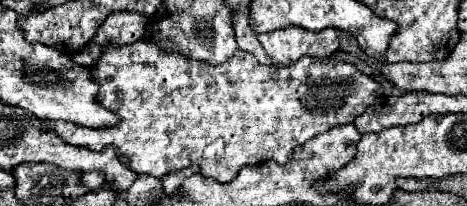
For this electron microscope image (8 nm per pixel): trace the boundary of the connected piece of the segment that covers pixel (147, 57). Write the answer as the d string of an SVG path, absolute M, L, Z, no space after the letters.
M134 42L134 44L128 44L124 48L104 48L104 56L100 56L100 60L92 66L92 80L96 80L100 84L100 90L98 90L98 102L116 112L116 116L120 118L118 124L114 126L106 126L106 128L86 128L86 126L78 126L74 122L46 122L46 130L50 132L56 132L64 142L72 144L72 146L84 146L88 150L104 150L106 146L108 148L114 148L116 154L120 156L120 160L124 160L124 164L128 162L128 166L136 172L136 174L150 174L150 176L156 176L156 178L164 178L166 174L170 172L178 172L178 170L186 170L190 166L196 166L198 172L204 176L204 178L214 178L216 182L230 182L236 178L236 174L240 172L240 168L246 165L258 164L258 162L266 162L266 160L276 160L278 164L286 164L292 150L300 144L304 144L306 140L314 138L316 134L322 134L322 132L328 132L330 128L334 126L340 126L340 124L352 124L356 120L356 116L364 114L364 110L368 106L372 106L378 98L380 98L380 82L376 82L374 78L370 76L364 76L358 72L358 68L354 64L346 64L346 62L334 62L334 60L316 60L316 58L310 58L310 56L304 56L300 58L298 62L294 62L292 66L264 66L256 60L256 56L244 52L244 50L238 50L226 64L220 64L220 66L212 66L212 64L204 64L204 62L196 62L196 60L190 60L190 58L184 58L180 56L178 52L164 52L160 50L156 44L146 44L146 42Z

